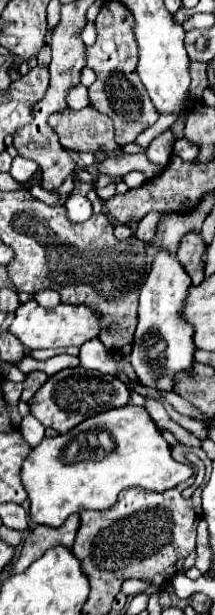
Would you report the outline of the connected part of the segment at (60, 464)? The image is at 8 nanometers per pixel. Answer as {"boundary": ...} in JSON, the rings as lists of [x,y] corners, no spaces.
{"boundary":[[[123,406],[97,414],[93,418],[87,418],[83,424],[75,426],[75,430],[69,430],[67,434],[41,440],[41,444],[29,452],[21,468],[21,480],[31,502],[29,506],[31,520],[35,524],[45,524],[53,528],[61,526],[67,520],[67,516],[75,512],[111,508],[117,502],[121,490],[143,488],[163,492],[185,482],[187,478],[191,478],[191,474],[193,474],[191,466],[179,464],[171,458],[169,444],[163,440],[155,422],[149,418],[149,412],[139,406]]]}

